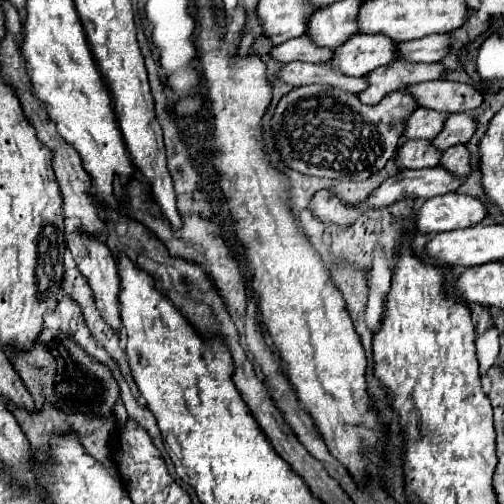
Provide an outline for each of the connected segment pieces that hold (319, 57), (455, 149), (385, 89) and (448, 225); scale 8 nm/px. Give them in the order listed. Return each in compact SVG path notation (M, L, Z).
M299 36L291 38L271 50L271 56L283 64L287 62L327 62L333 58L331 48L321 48L317 46L309 36Z
M463 144L451 146L443 152L441 166L453 172L455 176L467 176L471 172L471 154Z
M397 60L389 66L377 68L365 78L369 82L369 88L359 94L359 100L363 104L379 104L383 96L387 96L389 92L401 90L407 84L441 80L443 76L445 76L443 64L419 64L419 62Z
M463 192L433 196L415 212L413 226L431 236L447 230L467 228L479 224L487 216L487 208L479 198Z

